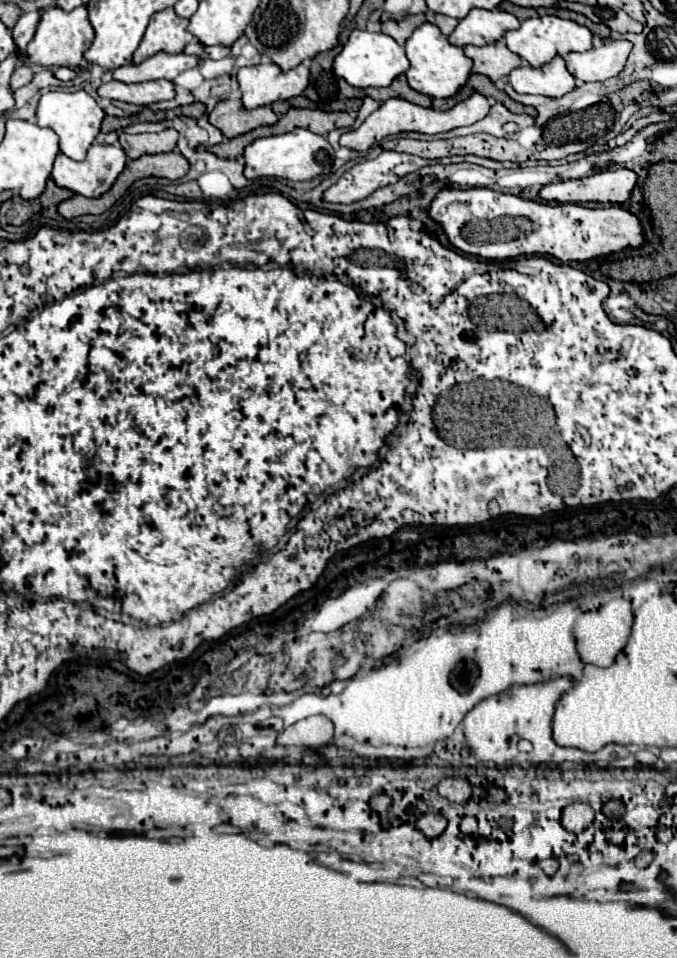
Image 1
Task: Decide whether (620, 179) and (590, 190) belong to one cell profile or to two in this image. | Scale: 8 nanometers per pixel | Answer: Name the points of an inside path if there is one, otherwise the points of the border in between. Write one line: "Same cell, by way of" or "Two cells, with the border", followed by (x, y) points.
Same cell, by way of (605, 186)

